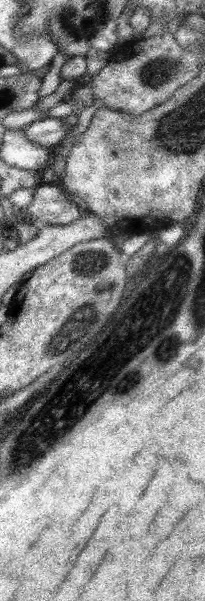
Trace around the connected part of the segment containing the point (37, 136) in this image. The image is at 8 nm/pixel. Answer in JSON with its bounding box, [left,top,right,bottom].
[24,118,73,149]

